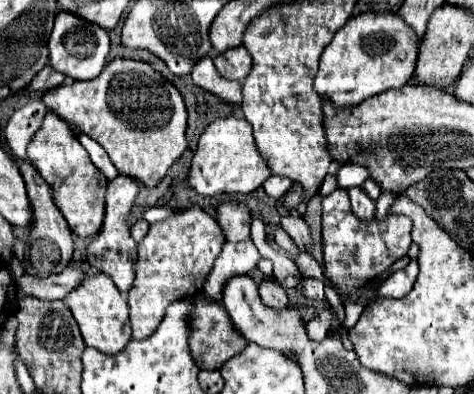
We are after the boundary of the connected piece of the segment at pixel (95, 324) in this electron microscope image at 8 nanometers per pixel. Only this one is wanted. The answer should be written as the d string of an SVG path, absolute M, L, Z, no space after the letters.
M87 273L85 279L81 281L81 285L75 287L71 291L71 295L67 295L63 299L63 303L71 309L87 345L91 345L91 347L95 347L107 355L113 355L113 353L119 353L131 341L127 301L119 293L119 289L115 287L115 283L111 281L109 275Z

